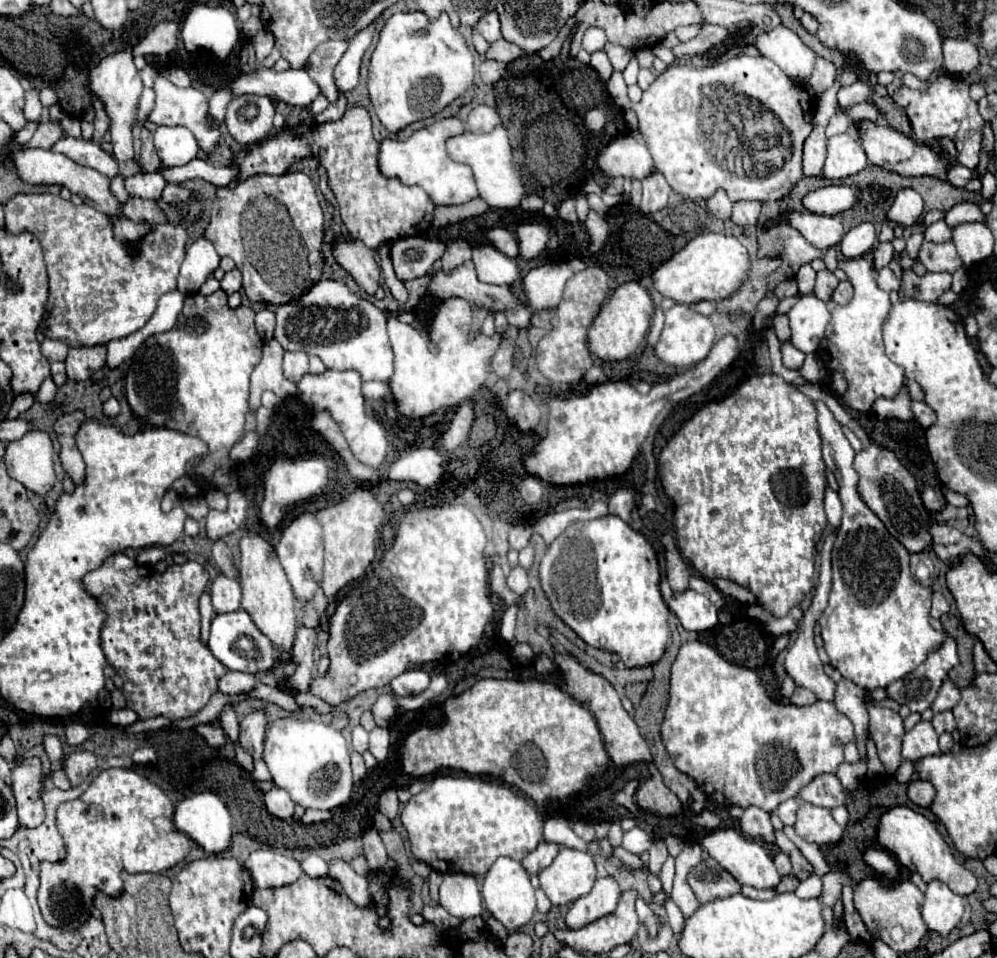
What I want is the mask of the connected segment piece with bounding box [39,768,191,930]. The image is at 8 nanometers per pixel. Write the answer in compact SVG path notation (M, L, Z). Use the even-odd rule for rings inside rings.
M127 768L101 772L83 796L61 804L57 826L67 844L67 860L41 864L39 906L45 922L75 930L91 916L89 906L93 906L97 888L109 896L121 894L122 870L159 874L181 862L189 852L191 838L175 828L173 810L173 802L157 784Z

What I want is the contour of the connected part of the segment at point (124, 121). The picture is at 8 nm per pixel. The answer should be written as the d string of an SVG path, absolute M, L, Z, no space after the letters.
M123 50L115 52L111 56L101 58L89 72L89 90L95 98L99 98L105 104L105 112L109 116L109 134L113 144L113 156L117 162L133 160L133 126L137 122L137 102L141 98L141 76L137 68L133 66L133 52Z

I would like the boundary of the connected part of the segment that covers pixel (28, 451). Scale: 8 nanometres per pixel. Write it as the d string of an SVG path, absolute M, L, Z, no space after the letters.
M31 430L25 438L9 442L3 462L13 480L39 496L45 496L55 484L53 442L41 430Z

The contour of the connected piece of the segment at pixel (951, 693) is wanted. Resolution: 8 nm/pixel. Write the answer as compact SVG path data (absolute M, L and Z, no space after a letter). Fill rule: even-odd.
M945 680L943 686L941 686L941 690L939 690L939 694L937 694L937 698L935 698L935 702L933 702L933 706L931 706L931 710L935 714L953 710L953 706L959 702L959 698L961 698L961 694L955 688L955 684L951 680Z

